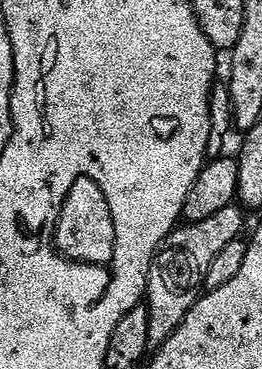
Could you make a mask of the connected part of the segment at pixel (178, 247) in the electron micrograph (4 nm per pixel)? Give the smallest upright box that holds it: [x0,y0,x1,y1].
[147,204,245,347]

